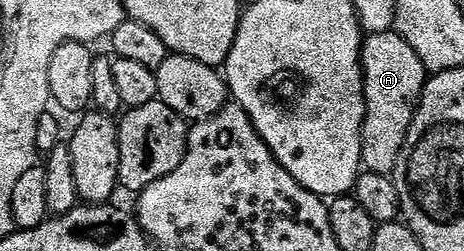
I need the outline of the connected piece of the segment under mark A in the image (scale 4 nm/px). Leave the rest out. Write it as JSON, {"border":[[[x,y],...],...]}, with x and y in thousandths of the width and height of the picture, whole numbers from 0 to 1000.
{"border":[[[849,120],[841,127],[800,131],[800,139],[787,155],[784,183],[776,199],[776,251],[784,275],[784,498],[780,502],[780,534],[776,538],[776,645],[795,685],[823,693],[825,701],[845,701],[847,689],[851,689],[858,629],[866,614],[866,582],[875,566],[875,534],[888,498],[892,406],[903,402],[905,363],[914,355],[914,327],[922,315],[927,291],[909,263],[909,231],[901,231],[901,215],[892,215],[892,183],[884,183],[884,167],[875,167]]]}

